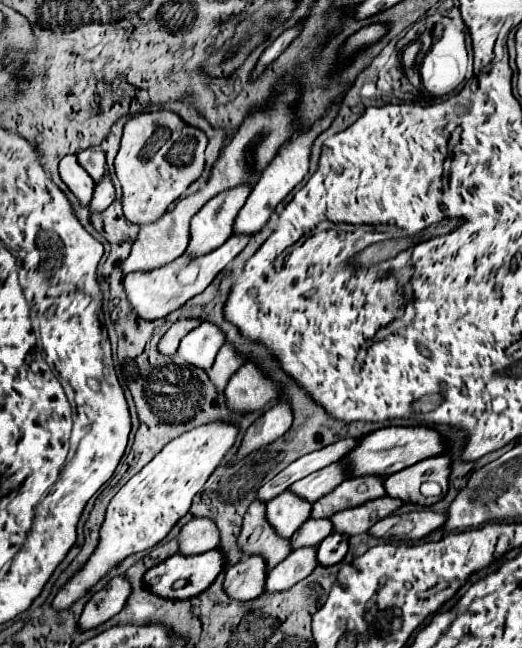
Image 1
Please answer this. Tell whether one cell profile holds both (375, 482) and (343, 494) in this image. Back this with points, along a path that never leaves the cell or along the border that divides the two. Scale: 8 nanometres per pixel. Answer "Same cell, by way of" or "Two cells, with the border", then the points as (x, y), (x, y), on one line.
Same cell, by way of (372, 492)

